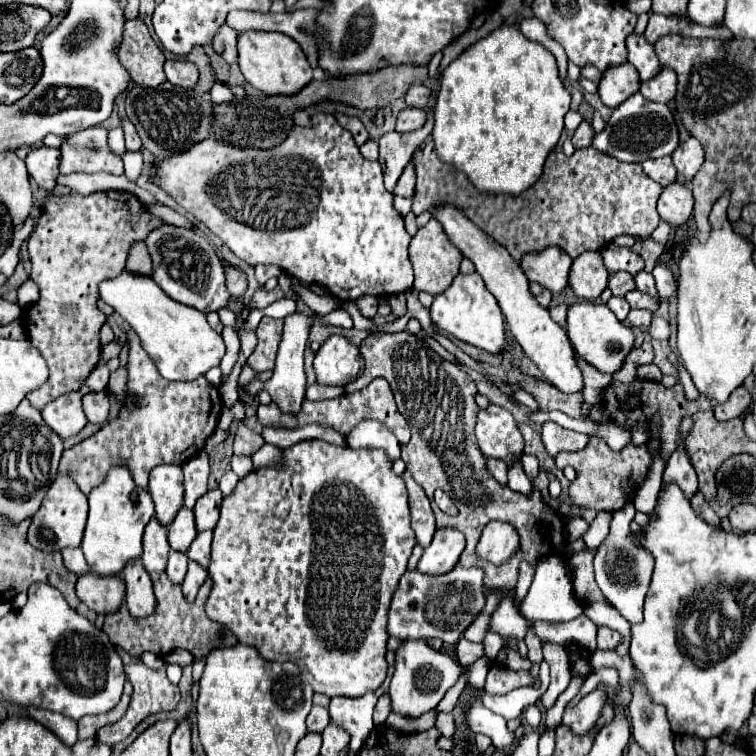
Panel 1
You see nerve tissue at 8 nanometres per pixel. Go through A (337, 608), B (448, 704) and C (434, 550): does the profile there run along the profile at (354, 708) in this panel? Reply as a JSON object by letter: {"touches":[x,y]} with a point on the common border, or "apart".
{"A":{"touches":[352,697]},"B":"apart","C":"apart"}

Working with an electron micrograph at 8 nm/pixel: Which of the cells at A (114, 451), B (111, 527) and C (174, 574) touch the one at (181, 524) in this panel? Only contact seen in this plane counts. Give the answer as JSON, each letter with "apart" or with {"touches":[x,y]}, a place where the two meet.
{"A":"apart","B":"apart","C":{"touches":[177,551]}}

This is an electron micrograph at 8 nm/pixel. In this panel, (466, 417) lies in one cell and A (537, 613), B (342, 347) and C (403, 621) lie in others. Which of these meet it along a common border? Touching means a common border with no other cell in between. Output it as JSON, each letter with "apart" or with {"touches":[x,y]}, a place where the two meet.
{"A":{"touches":[569,575]},"B":{"touches":[361,369]},"C":{"touches":[476,567]}}

